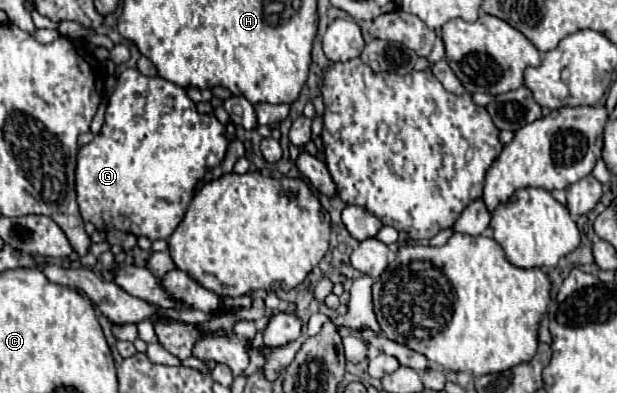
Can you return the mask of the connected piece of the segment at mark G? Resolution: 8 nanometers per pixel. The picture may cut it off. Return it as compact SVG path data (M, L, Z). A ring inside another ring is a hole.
M126 68L118 76L118 86L108 102L100 134L78 150L76 194L84 222L92 222L102 232L116 228L128 230L134 236L148 236L150 240L168 240L182 222L204 174L222 162L228 148L224 132L224 124L214 114L200 114L196 110L184 88L158 76L148 78L136 68Z

